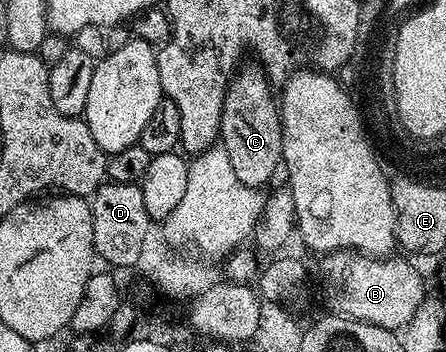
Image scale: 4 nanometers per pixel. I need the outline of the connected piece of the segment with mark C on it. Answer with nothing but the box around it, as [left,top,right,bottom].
[218,65,283,189]

